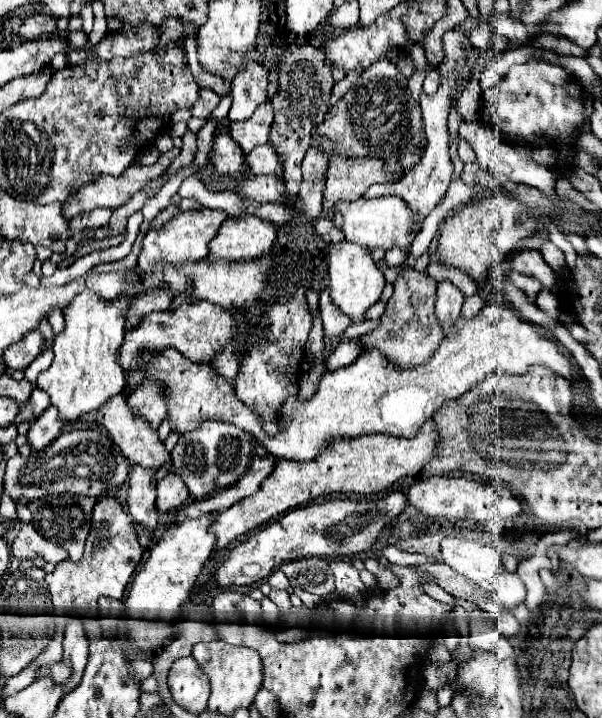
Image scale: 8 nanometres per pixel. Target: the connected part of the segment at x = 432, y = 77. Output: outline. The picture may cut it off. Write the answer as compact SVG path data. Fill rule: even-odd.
M428 71L426 73L426 81L424 81L424 93L426 95L434 95L438 91L438 85L440 85L438 71Z

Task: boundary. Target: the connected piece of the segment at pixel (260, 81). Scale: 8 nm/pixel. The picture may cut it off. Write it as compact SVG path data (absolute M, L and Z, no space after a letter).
M250 63L242 75L234 77L232 83L232 109L228 117L232 121L242 121L248 119L256 107L262 103L268 103L268 71L264 67L258 67L256 63Z

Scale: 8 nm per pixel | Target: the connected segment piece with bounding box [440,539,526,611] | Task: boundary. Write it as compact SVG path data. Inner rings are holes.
M444 539L440 545L440 553L446 565L450 565L454 571L458 571L460 575L472 579L476 585L480 585L482 589L486 589L488 593L498 595L498 599L502 601L502 607L512 611L514 607L518 607L524 597L526 597L526 587L522 583L522 579L508 571L500 559L500 553L488 545L484 545L482 541L470 541L470 539Z

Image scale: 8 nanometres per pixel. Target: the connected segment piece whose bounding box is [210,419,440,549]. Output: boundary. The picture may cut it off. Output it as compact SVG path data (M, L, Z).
M430 419L412 439L406 437L392 439L392 435L340 439L328 447L328 453L322 453L318 459L310 463L280 459L274 471L264 479L260 489L254 495L232 505L230 509L222 511L212 523L210 531L216 533L218 537L218 549L224 549L236 537L268 523L272 517L278 517L280 513L286 513L298 505L306 505L310 499L322 493L356 493L356 495L380 493L400 477L420 473L420 469L436 455L438 447L440 447L438 431L434 421Z

